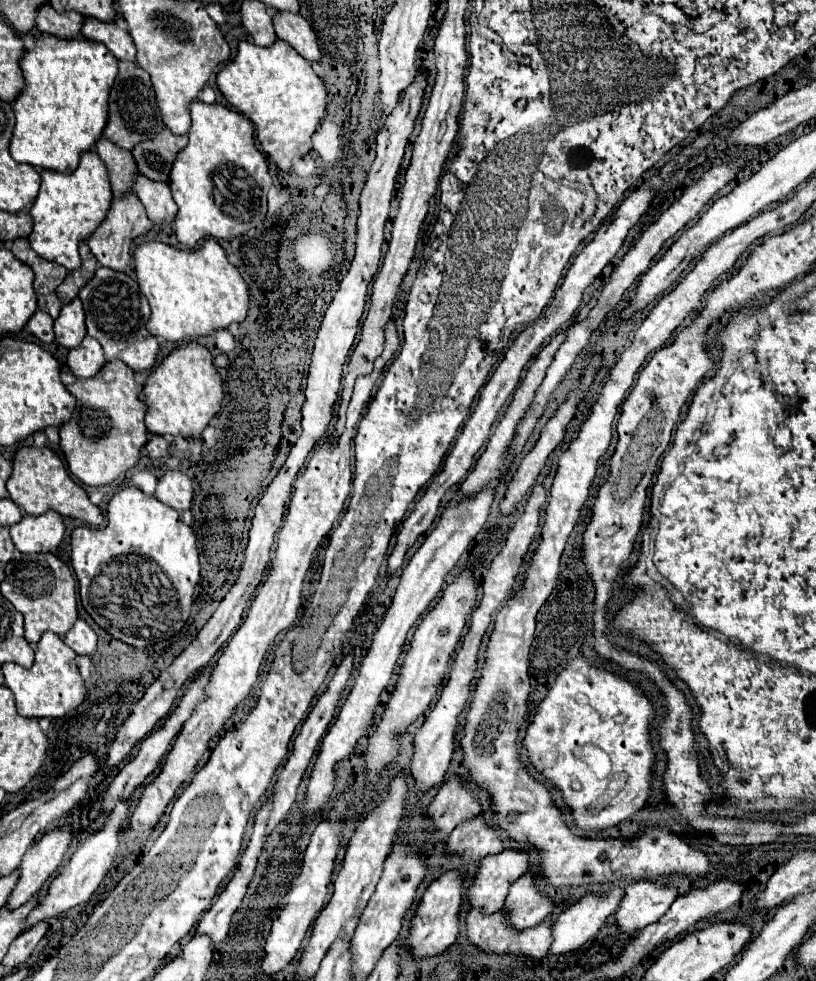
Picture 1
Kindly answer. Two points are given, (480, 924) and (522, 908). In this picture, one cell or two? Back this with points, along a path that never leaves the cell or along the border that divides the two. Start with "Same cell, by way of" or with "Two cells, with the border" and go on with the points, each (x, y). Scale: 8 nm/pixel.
Two cells, with the border (502, 910), (506, 916), (506, 925), (516, 931), (534, 928), (548, 917), (553, 916)

